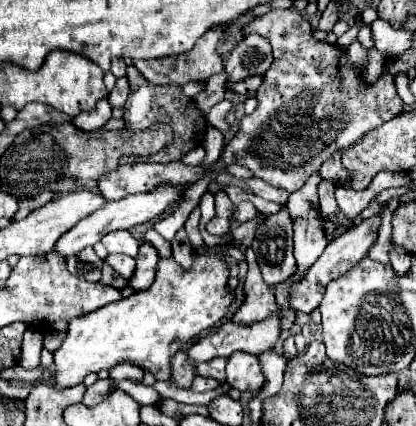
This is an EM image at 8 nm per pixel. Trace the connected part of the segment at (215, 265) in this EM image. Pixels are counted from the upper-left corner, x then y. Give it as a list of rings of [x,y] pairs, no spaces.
[[[262,216],[248,220],[244,224],[236,222],[234,218],[230,218],[230,236],[232,242],[228,244],[216,244],[216,246],[204,246],[204,250],[196,250],[196,260],[192,262],[192,268],[180,268],[180,264],[176,264],[176,260],[172,258],[160,258],[158,262],[158,272],[156,272],[156,280],[154,284],[144,290],[144,292],[134,292],[132,296],[112,302],[104,308],[100,308],[98,312],[80,316],[80,318],[72,318],[66,338],[62,342],[62,346],[54,352],[54,362],[56,362],[56,388],[68,388],[68,386],[76,386],[84,380],[86,374],[90,372],[98,372],[98,370],[110,370],[120,362],[132,362],[138,364],[146,370],[150,370],[154,374],[156,380],[168,380],[170,378],[170,358],[186,348],[202,330],[212,328],[226,312],[228,306],[234,302],[234,290],[228,288],[228,266],[224,262],[226,256],[226,246],[250,246],[254,240],[254,232],[258,230],[258,226],[262,224]]]

